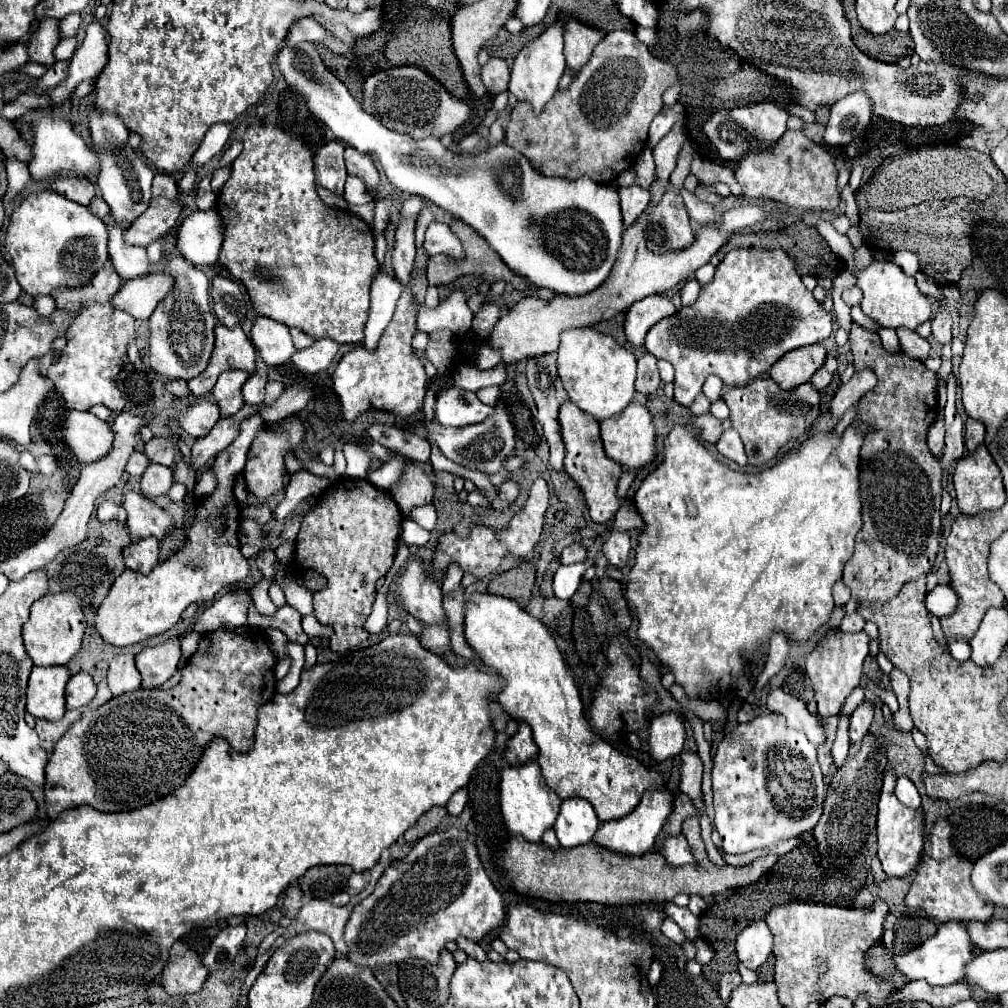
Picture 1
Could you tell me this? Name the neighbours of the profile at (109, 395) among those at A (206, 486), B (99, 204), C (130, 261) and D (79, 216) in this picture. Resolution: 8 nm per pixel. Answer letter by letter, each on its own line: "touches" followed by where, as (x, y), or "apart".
A: apart
B: apart
C: touches (115, 270)
D: touches (82, 287)

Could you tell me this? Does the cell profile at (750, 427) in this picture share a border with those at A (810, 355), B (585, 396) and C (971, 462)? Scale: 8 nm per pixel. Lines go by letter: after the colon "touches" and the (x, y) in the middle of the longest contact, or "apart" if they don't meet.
A: touches (787, 389)
B: apart
C: apart

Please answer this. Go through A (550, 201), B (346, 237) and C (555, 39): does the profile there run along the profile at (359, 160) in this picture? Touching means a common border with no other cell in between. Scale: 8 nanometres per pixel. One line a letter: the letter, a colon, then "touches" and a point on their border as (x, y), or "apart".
A: touches (366, 153)
B: apart
C: apart

